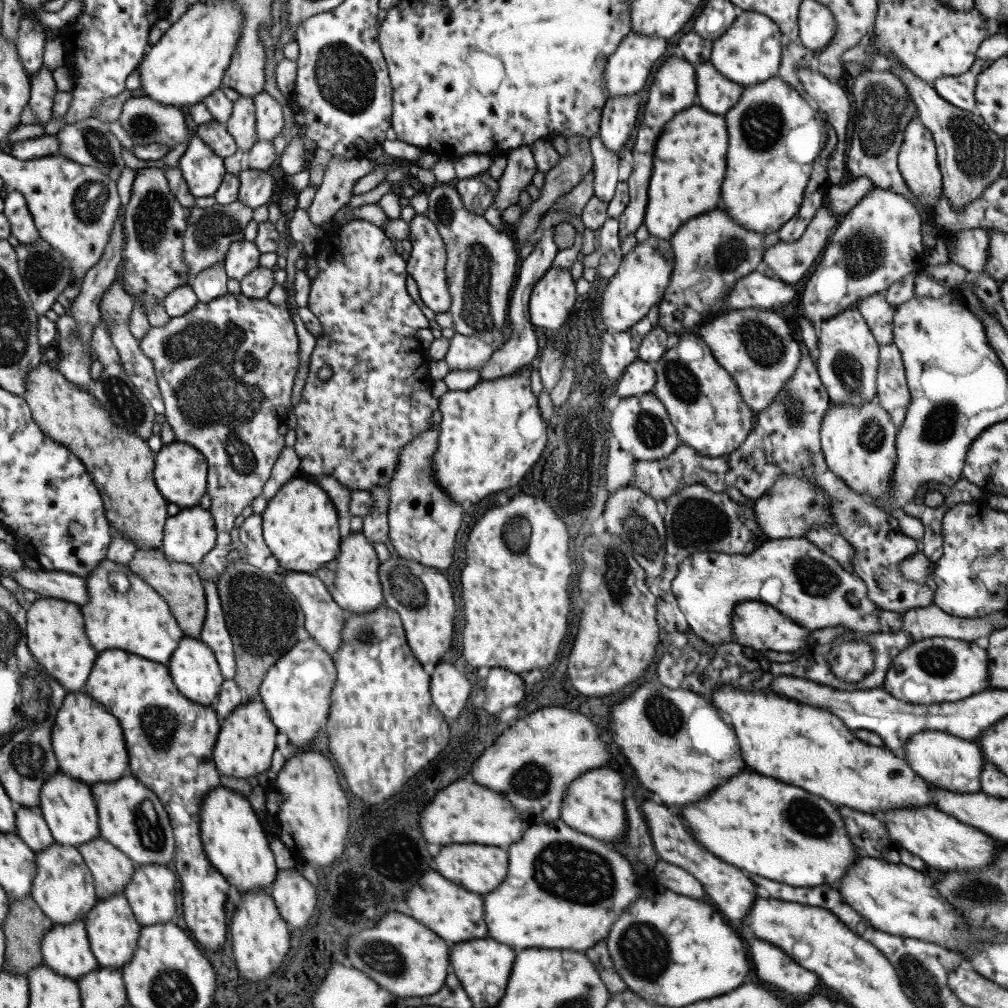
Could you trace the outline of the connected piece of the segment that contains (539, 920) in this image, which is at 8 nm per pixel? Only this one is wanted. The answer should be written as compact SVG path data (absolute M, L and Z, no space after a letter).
M561 819L554 821L549 821L548 823L539 823L536 825L526 826L523 836L513 844L509 845L508 851L508 866L507 866L507 876L505 880L501 881L501 884L483 896L483 918L485 918L485 924L487 924L487 934L489 938L501 942L501 944L507 944L507 946L513 946L513 948L543 948L543 949L561 949L561 950L571 950L576 952L583 952L590 946L593 946L597 941L604 940L607 936L607 931L610 929L611 922L621 914L621 910L625 906L631 906L633 901L641 893L642 882L637 882L637 874L631 872L631 865L621 858L619 854L615 854L607 843L597 840L596 838L591 838L580 834L576 830L569 828Z

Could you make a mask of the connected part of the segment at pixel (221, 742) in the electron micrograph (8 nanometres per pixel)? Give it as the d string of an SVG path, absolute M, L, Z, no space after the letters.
M249 699L237 705L220 722L217 738L212 748L212 759L218 774L247 779L267 770L275 750L276 728L273 726L263 703Z

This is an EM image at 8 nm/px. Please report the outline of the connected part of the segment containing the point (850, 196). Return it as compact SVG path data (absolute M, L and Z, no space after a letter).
M857 176L856 179L844 186L831 185L828 189L824 189L822 194L826 198L828 210L841 216L855 206L873 187L875 187L874 184L868 178Z

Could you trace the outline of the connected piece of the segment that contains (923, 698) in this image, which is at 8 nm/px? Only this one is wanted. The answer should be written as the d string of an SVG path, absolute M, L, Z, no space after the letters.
M927 637L912 642L891 659L881 688L893 698L911 704L955 702L989 688L986 650L973 641Z

